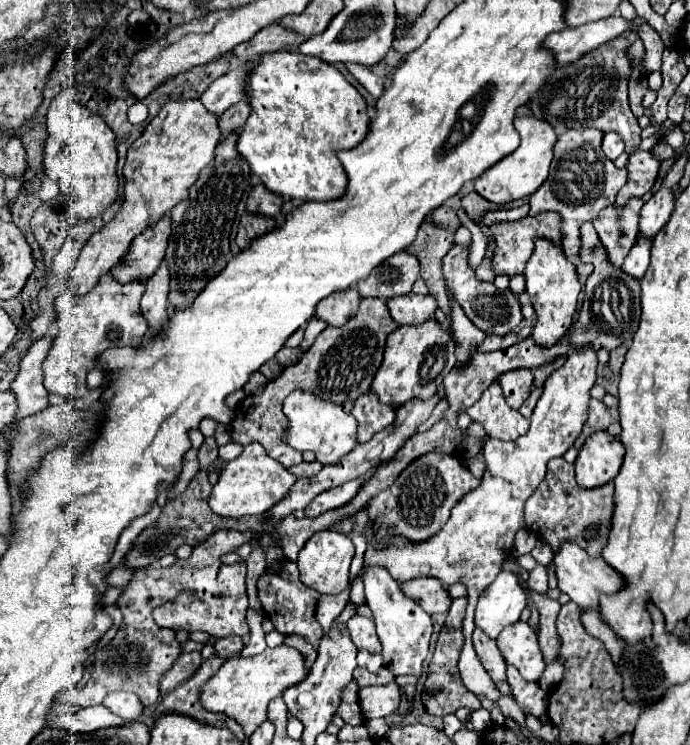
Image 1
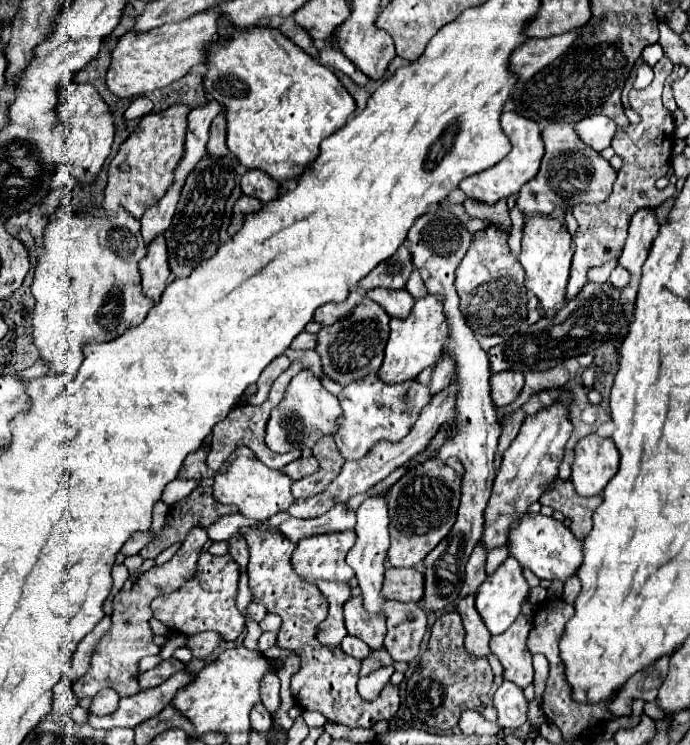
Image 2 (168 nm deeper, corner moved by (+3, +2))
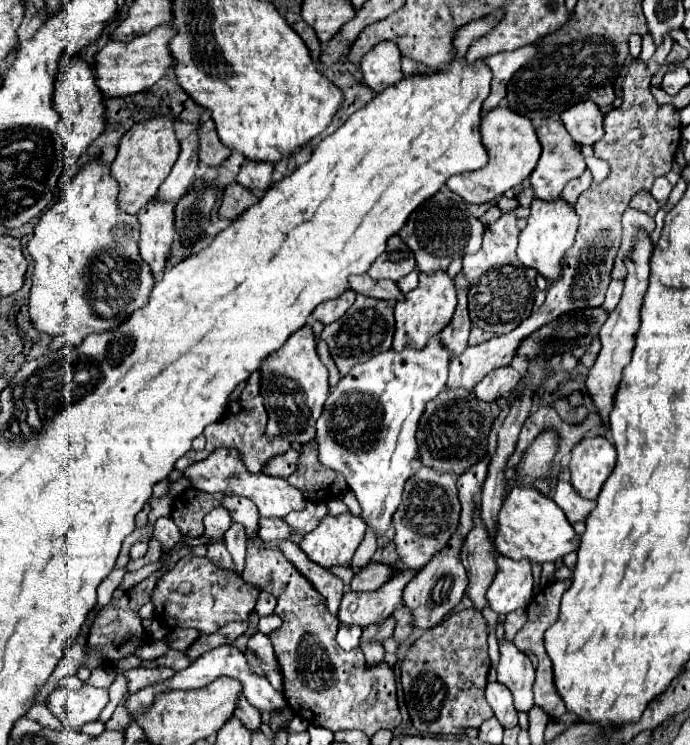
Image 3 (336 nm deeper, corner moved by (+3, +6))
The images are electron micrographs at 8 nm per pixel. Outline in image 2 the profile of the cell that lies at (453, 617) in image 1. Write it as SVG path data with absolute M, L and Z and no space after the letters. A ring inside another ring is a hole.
M479 544L475 546L469 562L467 562L467 576L465 576L465 586L463 586L463 592L459 598L467 596L467 594L473 594L481 584L483 580L487 578L485 574L485 564L487 564L487 550Z

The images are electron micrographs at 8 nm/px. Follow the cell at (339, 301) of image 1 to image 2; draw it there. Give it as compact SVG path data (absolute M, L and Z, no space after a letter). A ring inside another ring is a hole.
M353 290L351 296L339 304L325 304L323 308L319 308L319 312L315 312L315 322L319 322L321 326L329 326L339 322L343 316L347 316L347 312L351 312L351 308L355 308L355 304L359 304L359 300L363 300L363 296Z

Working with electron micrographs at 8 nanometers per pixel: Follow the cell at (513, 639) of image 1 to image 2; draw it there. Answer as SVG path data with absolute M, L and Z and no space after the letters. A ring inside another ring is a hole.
M519 614L503 634L491 636L491 652L503 666L503 678L517 684L521 690L525 690L533 682L531 652L527 652L529 630L529 618L525 614Z

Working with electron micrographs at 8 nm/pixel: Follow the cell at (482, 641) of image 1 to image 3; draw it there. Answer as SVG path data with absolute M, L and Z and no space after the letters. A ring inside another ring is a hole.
M479 508L475 512L475 526L463 544L461 562L469 578L467 596L473 602L475 610L481 612L487 606L485 592L495 576L495 546L479 518Z

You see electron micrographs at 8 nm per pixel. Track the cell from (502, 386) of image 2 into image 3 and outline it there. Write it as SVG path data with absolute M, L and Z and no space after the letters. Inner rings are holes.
M503 366L491 374L487 374L477 386L475 386L475 396L483 402L495 402L501 396L513 392L519 384L521 376L517 370L511 366Z

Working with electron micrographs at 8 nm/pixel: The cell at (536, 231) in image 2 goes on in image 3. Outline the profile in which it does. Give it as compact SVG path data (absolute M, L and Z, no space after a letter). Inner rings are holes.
M535 198L531 202L531 214L527 218L527 226L519 234L519 246L517 246L519 260L527 268L533 268L537 274L541 274L547 282L559 280L563 272L563 256L575 242L577 226L579 226L579 218L569 204L565 204L563 200L543 202Z

